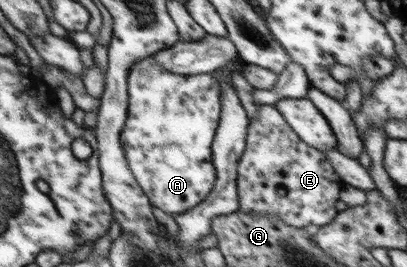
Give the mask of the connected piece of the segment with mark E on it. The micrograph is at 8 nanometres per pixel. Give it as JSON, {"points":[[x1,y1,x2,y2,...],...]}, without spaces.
{"points":[[260,104,257,114,250,119,246,146,238,163,236,177,238,204,240,210,245,213,268,213,291,227,314,230,335,219,339,212,335,208,335,203,339,199,344,183,325,154,309,147,287,124,287,120,272,104]]}

